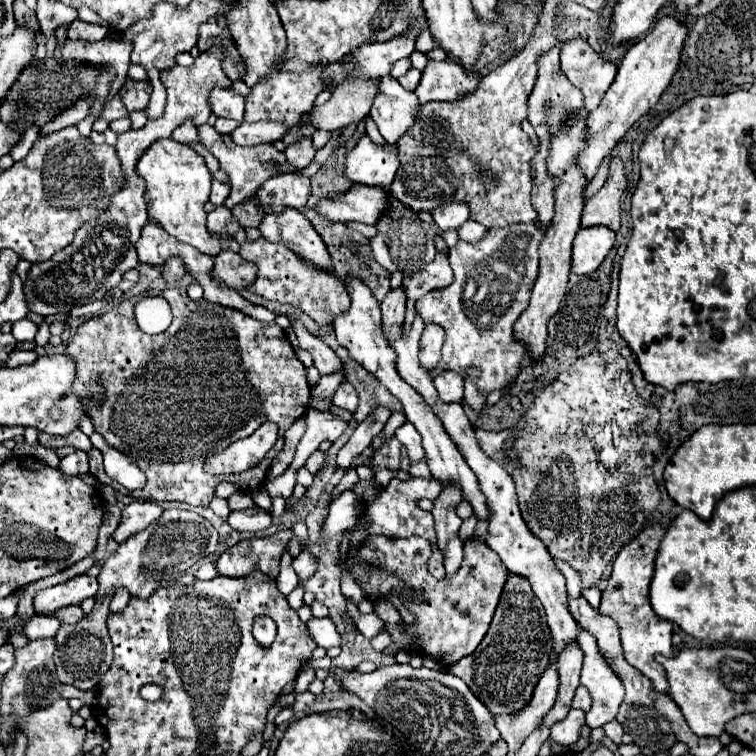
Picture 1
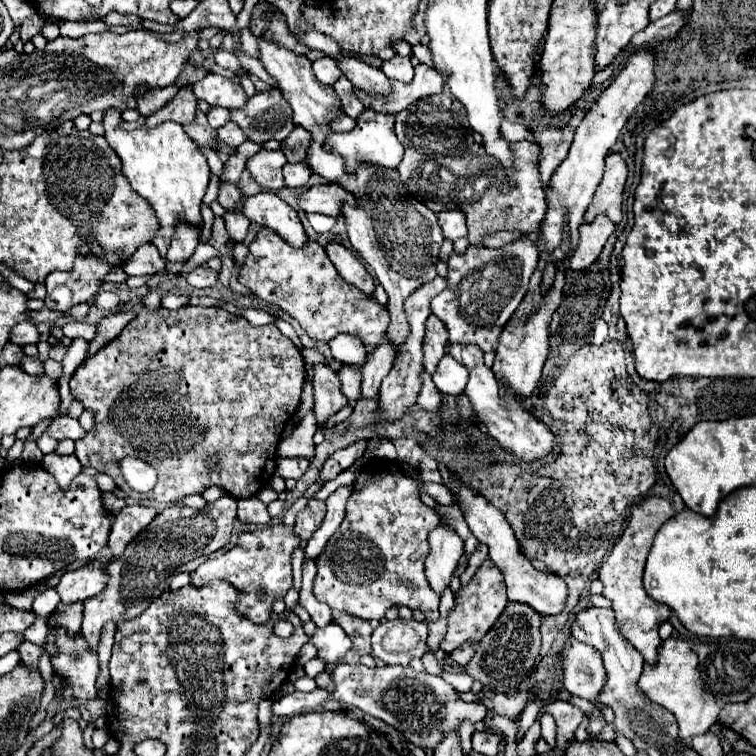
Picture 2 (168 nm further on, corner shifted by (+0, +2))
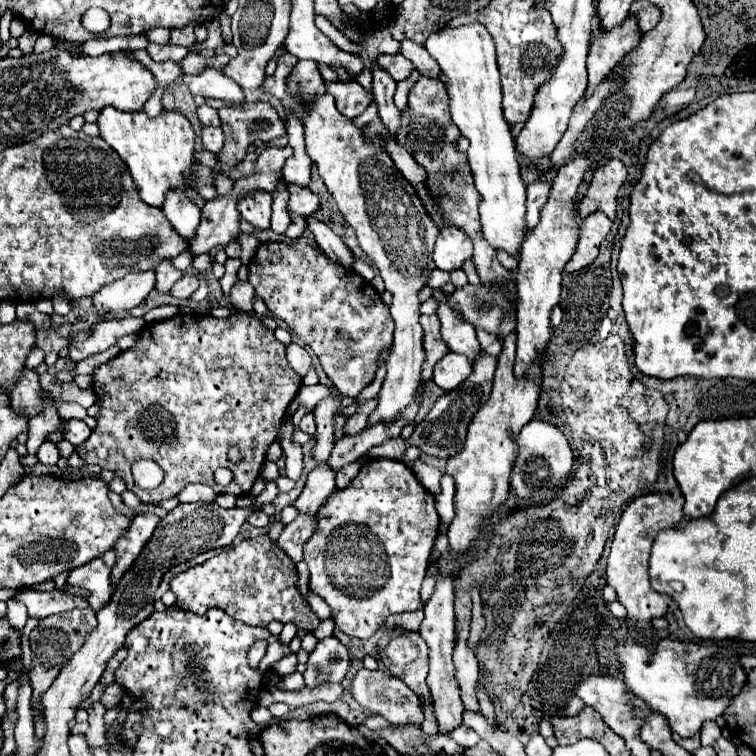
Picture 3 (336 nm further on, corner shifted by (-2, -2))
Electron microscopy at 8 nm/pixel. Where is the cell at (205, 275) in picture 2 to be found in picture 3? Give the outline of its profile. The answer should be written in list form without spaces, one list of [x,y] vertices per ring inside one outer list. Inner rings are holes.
[[[183,275],[173,287],[171,287],[171,295],[175,297],[191,297],[197,291],[197,277],[195,275]]]

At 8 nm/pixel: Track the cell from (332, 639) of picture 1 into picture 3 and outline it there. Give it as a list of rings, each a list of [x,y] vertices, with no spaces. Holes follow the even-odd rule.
[[[325,637],[311,651],[307,669],[303,673],[307,687],[321,685],[323,681],[339,683],[349,669],[347,647],[339,643],[337,637]]]

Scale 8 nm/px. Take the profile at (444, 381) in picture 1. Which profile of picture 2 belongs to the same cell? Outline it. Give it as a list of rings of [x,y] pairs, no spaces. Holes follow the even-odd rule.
[[[447,353],[437,365],[437,371],[433,373],[433,381],[441,393],[461,395],[467,385],[467,369]]]

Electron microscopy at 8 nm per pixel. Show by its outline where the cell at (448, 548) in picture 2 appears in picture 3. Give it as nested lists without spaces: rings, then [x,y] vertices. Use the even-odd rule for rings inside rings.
[[[441,575],[433,595],[425,603],[425,619],[421,623],[421,637],[429,645],[429,659],[431,659],[431,669],[427,677],[427,685],[431,689],[433,697],[433,711],[439,723],[439,733],[449,735],[453,729],[463,725],[463,703],[459,697],[459,685],[455,681],[455,671],[453,671],[453,635],[455,635],[455,613],[453,613],[453,599],[455,599],[455,577],[453,575]]]

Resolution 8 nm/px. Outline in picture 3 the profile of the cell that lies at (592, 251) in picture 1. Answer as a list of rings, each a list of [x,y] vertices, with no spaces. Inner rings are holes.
[[[599,213],[589,215],[589,219],[581,221],[581,237],[577,245],[577,253],[571,257],[571,261],[565,265],[565,271],[579,271],[587,265],[591,265],[599,253],[601,241],[611,231],[611,219]]]

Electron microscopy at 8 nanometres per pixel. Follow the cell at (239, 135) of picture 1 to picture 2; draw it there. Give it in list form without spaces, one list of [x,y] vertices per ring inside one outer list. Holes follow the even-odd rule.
[[[229,121],[227,125],[223,125],[223,127],[217,129],[217,139],[223,141],[223,143],[227,143],[229,147],[239,147],[243,141],[247,141],[247,137],[241,131],[241,127],[237,123],[233,123],[233,121]]]

